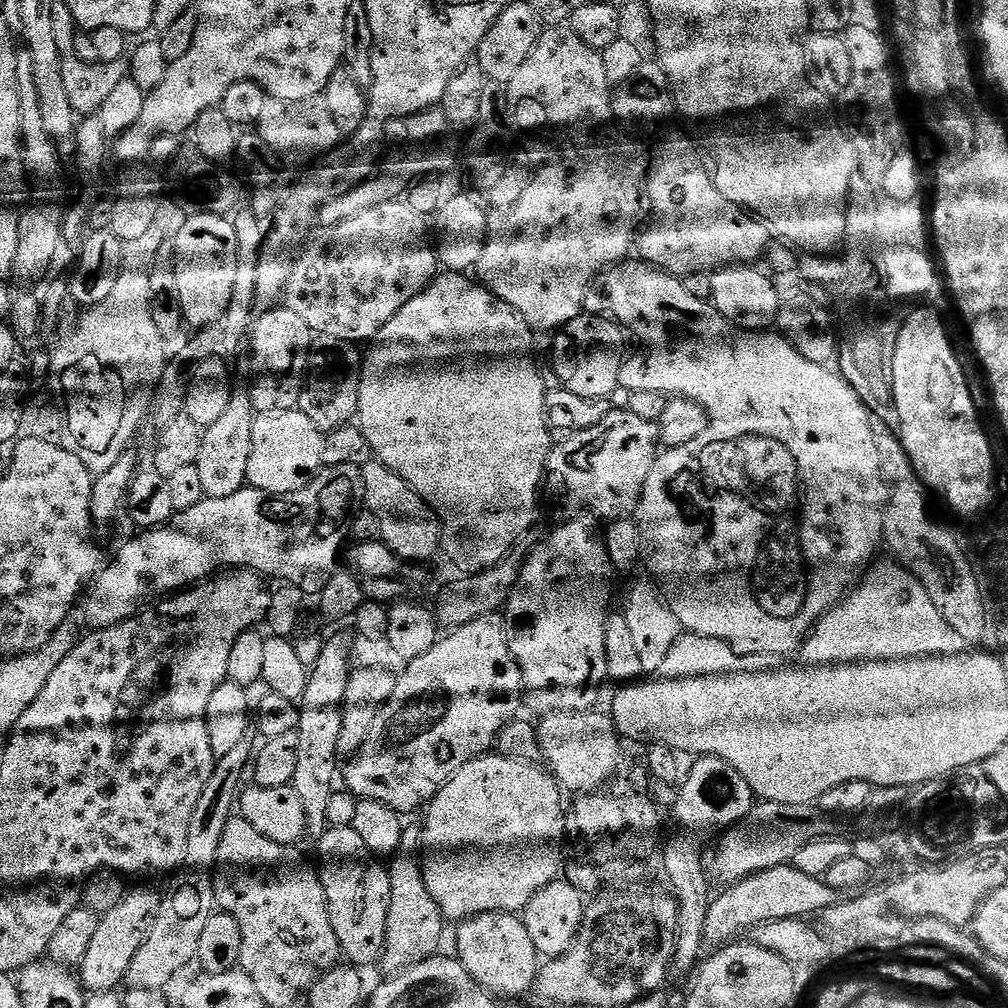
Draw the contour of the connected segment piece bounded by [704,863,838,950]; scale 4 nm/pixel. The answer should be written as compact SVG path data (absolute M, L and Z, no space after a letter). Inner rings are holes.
M791 863L779 864L770 870L755 872L737 884L727 885L721 896L717 895L708 906L704 943L709 949L719 950L726 944L739 941L758 922L774 922L774 918L812 918L812 915L834 907L838 893L819 876L802 874Z

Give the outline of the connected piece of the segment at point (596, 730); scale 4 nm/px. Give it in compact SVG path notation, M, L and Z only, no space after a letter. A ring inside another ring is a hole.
M552 712L538 720L536 733L543 759L548 759L547 767L561 789L569 793L595 792L605 787L606 781L617 771L622 737L609 713L607 716L604 712Z

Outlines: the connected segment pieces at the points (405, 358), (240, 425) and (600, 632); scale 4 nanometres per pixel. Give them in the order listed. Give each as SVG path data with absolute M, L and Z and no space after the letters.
M440 274L436 279L428 285L426 290L422 290L422 294L418 294L414 298L410 298L410 302L406 302L406 306L402 306L402 310L398 310L398 314L394 318L390 318L390 322L386 322L386 326L382 326L382 330L376 336L372 348L362 360L362 371L360 374L360 393L358 394L358 423L362 434L366 438L368 448L371 455L380 463L384 464L390 470L394 470L394 474L398 474L409 484L415 492L425 500L428 505L436 511L436 515L440 517L442 525L442 548L452 560L457 560L458 563L464 567L465 573L471 574L473 572L481 572L486 570L490 566L494 566L498 562L502 562L509 556L509 553L515 549L516 545L523 539L525 535L533 528L533 525L537 523L538 517L536 517L536 495L539 494L540 488L542 492L542 485L545 483L545 468L547 466L547 458L550 449L550 437L548 434L548 423L546 422L546 406L544 405L544 393L546 391L544 386L544 377L542 375L541 365L536 365L536 360L532 357L532 339L534 339L534 333L531 328L528 327L528 323L522 318L522 314L518 314L518 310L514 310L514 306L510 306L506 302L502 302L496 297L490 289L484 287L483 284L477 282L475 279L469 278L464 274Z
M237 387L230 398L230 406L226 406L218 422L205 428L202 450L196 463L205 497L230 498L230 494L238 494L238 490L248 484L246 466L250 466L250 450L254 450L253 419L254 409L249 389Z
M580 514L577 520L572 520L569 524L564 524L556 533L549 535L543 543L531 549L530 555L523 561L520 570L520 577L516 583L516 588L510 594L506 605L506 623L510 629L508 645L512 648L512 655L515 656L518 666L524 675L524 687L536 692L544 692L547 688L569 688L574 695L580 696L583 692L592 692L595 688L600 688L608 680L606 670L606 622L610 615L608 608L608 572L610 573L610 561L608 552L604 549L601 529L596 529L597 521L591 515Z

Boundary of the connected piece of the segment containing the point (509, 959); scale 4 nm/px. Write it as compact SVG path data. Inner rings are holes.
M487 912L463 921L456 932L456 952L468 973L493 997L532 992L538 975L538 953L523 919L511 912Z

